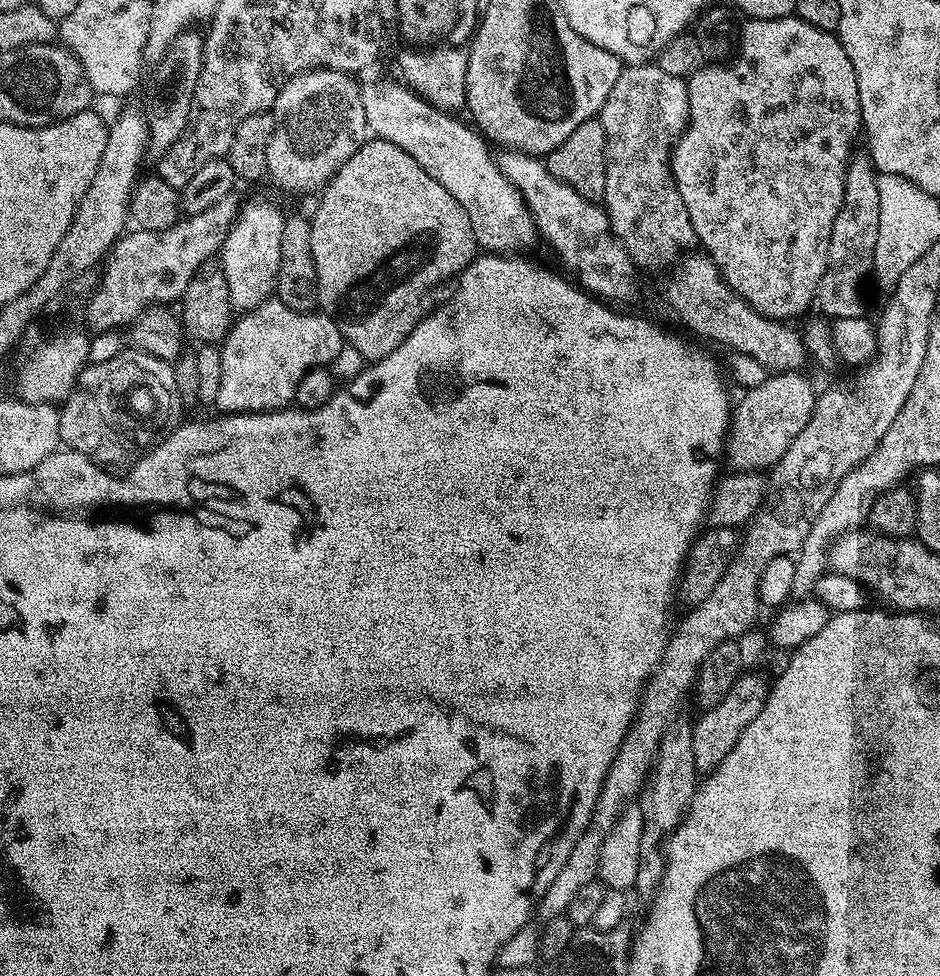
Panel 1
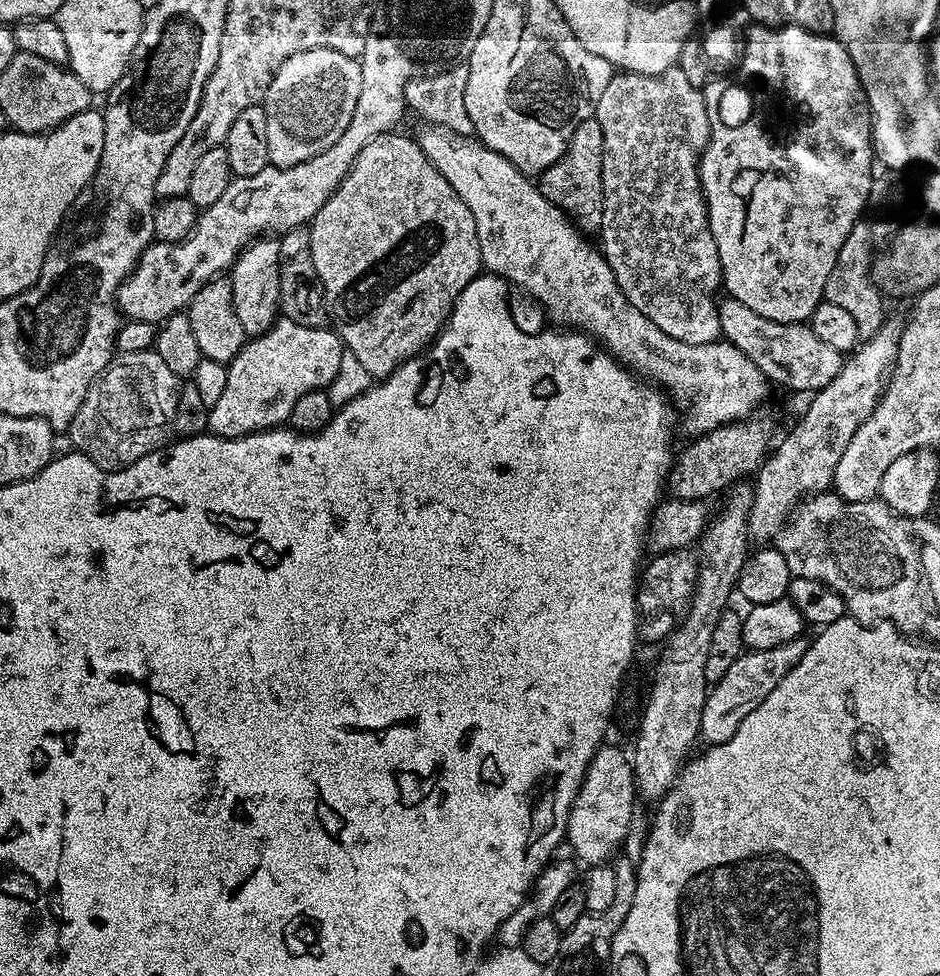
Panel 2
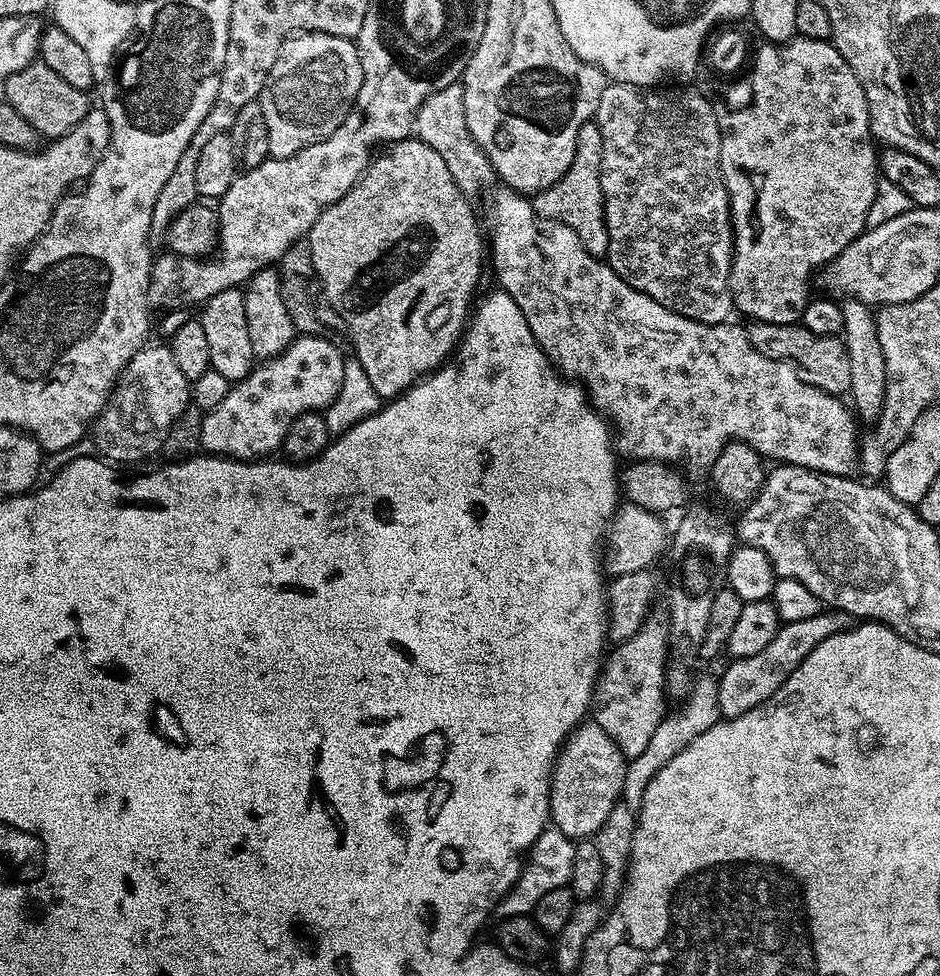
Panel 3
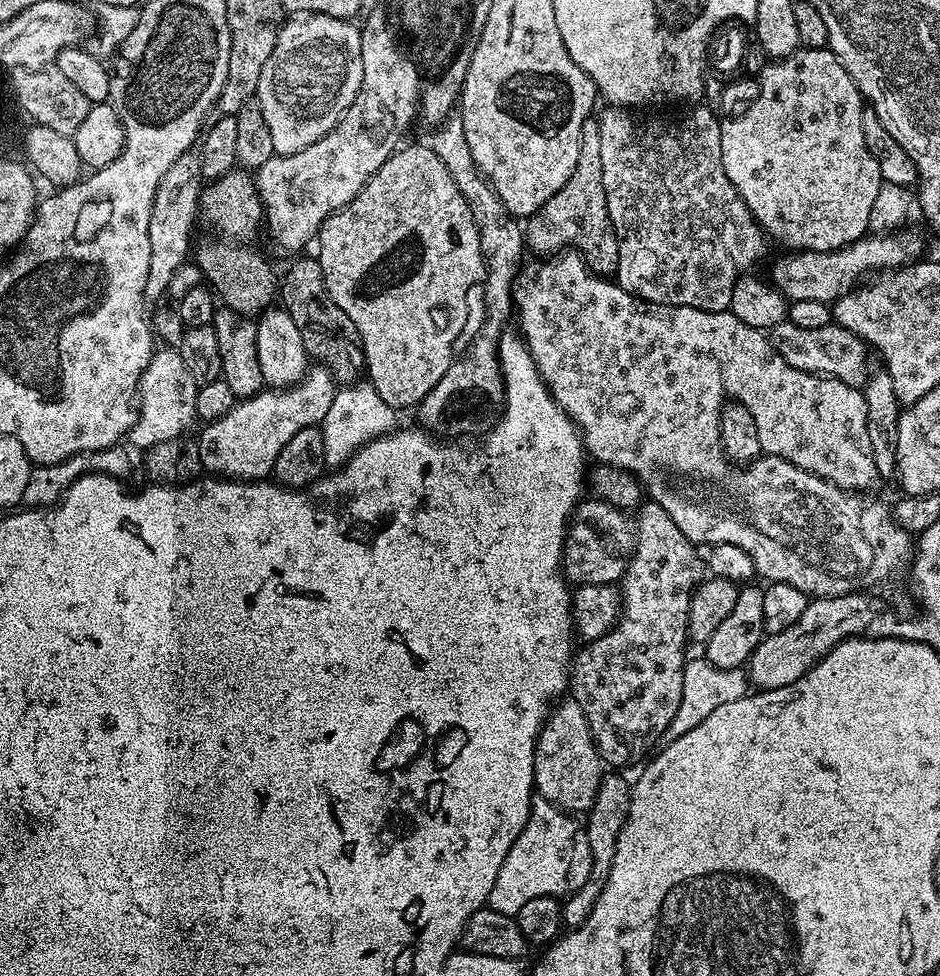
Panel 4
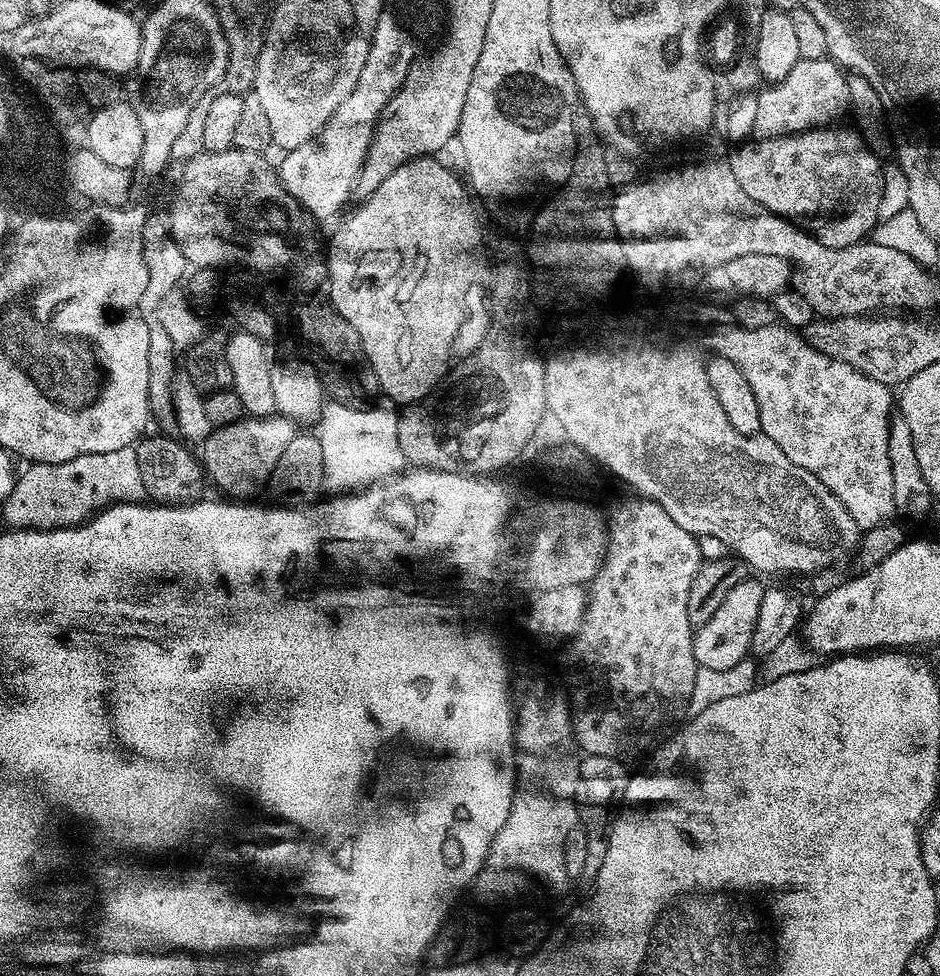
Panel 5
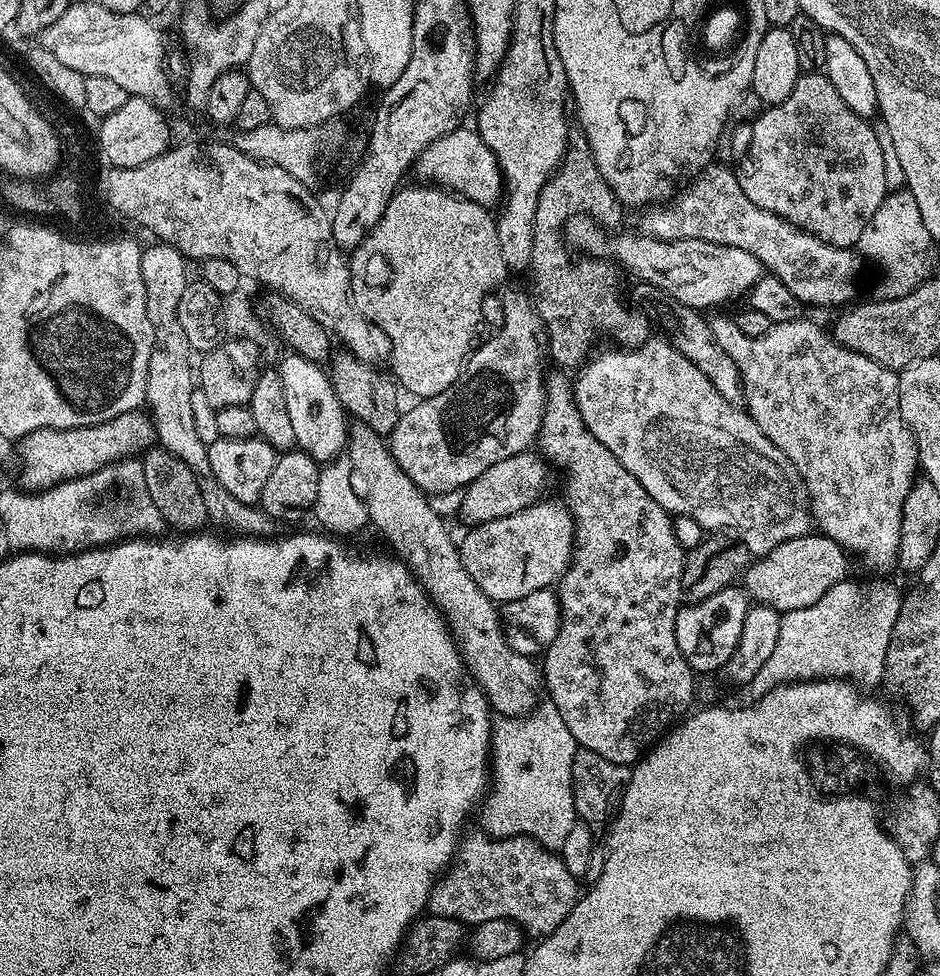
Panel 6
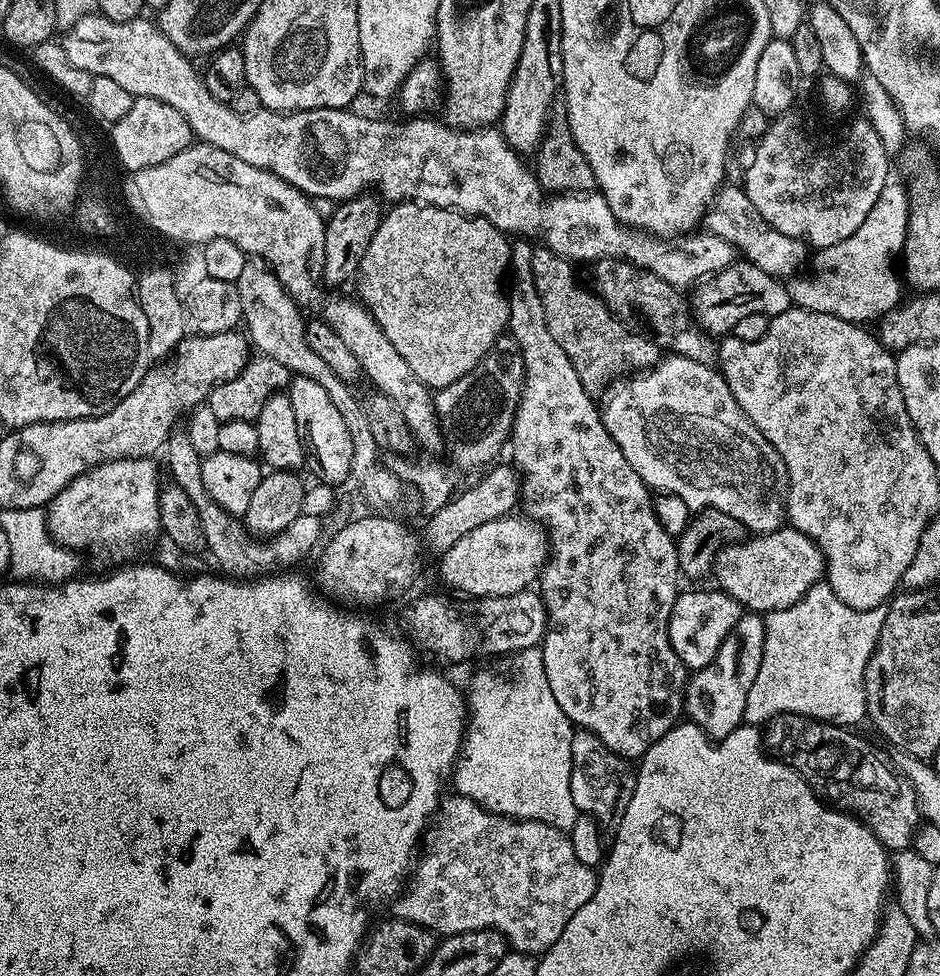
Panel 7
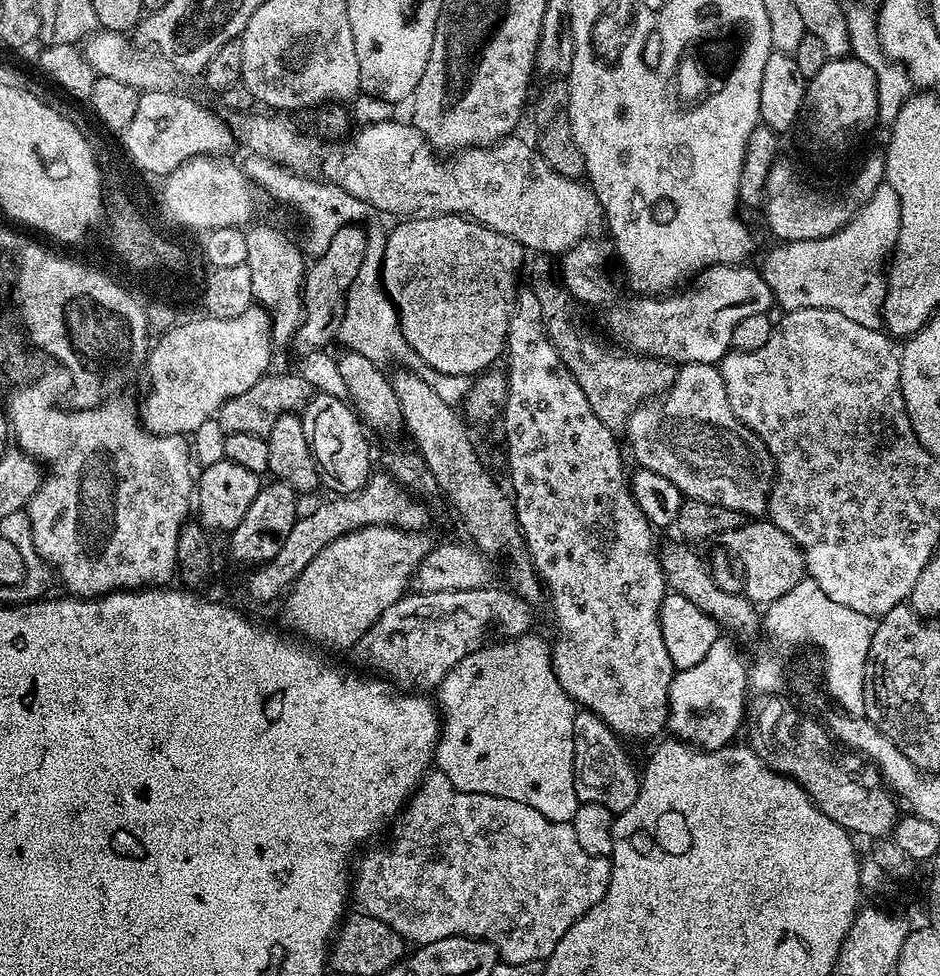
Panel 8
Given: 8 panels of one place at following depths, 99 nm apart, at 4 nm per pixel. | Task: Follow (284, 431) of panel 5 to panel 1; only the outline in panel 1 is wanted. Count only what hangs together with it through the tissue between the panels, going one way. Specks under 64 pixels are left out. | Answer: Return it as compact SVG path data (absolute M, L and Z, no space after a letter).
M270 299L254 310L237 315L228 337L219 345L222 382L215 407L224 414L276 412L296 399L298 382L311 368L331 365L345 346L344 335L323 310L290 310L278 299Z

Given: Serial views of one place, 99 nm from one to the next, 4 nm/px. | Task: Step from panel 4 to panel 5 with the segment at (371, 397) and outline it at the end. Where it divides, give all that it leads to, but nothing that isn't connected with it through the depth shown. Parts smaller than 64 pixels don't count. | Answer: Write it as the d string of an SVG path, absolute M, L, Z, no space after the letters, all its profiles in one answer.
M336 401L325 403L316 425L322 447L324 492L347 494L405 471L407 460L398 446L399 415L388 408L368 408Z

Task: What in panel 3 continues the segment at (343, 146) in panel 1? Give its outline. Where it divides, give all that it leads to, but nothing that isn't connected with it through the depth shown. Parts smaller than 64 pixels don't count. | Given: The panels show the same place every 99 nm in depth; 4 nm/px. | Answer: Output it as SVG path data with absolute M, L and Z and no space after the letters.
M301 32L289 36L278 50L278 58L274 58L274 66L270 66L270 74L258 97L262 114L266 114L266 131L270 134L269 157L277 160L298 154L298 150L334 134L354 106L361 86L362 66L352 40L329 32Z

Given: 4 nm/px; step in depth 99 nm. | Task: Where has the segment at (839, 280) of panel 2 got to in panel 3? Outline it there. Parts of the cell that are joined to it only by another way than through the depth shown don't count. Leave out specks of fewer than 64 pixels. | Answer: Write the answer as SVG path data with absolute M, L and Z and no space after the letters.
M845 299L840 304L842 310L842 339L846 346L846 354L850 358L850 386L848 392L851 407L855 415L868 426L875 425L876 419L884 409L886 398L886 358L882 354L882 342L878 342L878 326L876 312L869 305L857 300Z

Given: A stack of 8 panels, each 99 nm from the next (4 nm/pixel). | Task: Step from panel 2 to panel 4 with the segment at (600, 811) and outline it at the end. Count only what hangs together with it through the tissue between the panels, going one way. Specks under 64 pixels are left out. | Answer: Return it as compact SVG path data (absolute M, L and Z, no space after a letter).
M571 698L559 701L549 712L540 737L536 739L534 754L534 788L539 799L549 800L562 812L569 814L587 813L598 794L598 786L606 775L606 765L600 759L600 751L582 714L582 706Z

